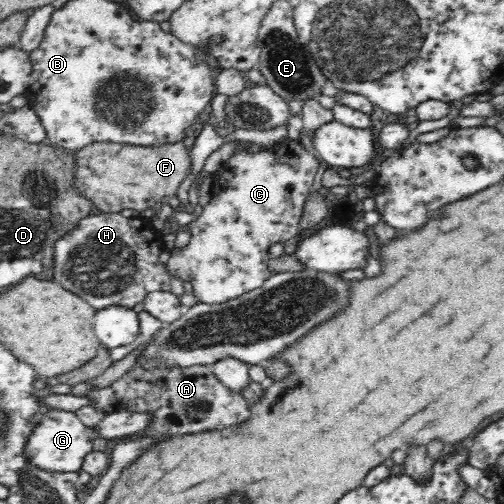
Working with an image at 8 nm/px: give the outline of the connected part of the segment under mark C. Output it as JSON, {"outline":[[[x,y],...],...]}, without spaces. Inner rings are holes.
{"outline":[[[286,137],[274,146],[262,146],[263,150],[256,152],[240,150],[221,164],[212,174],[212,198],[203,206],[201,215],[186,229],[191,234],[190,243],[182,250],[174,248],[164,257],[170,278],[176,275],[180,281],[190,282],[198,303],[219,305],[260,288],[273,275],[268,267],[270,246],[284,243],[300,233],[299,222],[304,203],[310,192],[318,186],[324,163],[318,156],[299,158],[296,152],[288,148],[289,141]]]}

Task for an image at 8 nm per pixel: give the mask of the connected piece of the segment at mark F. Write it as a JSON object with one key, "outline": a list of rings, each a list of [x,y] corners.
{"outline":[[[94,142],[72,152],[76,161],[74,185],[92,201],[95,212],[120,213],[124,208],[143,212],[154,208],[164,196],[172,197],[188,178],[192,159],[180,142],[157,146],[136,146],[119,142]]]}

